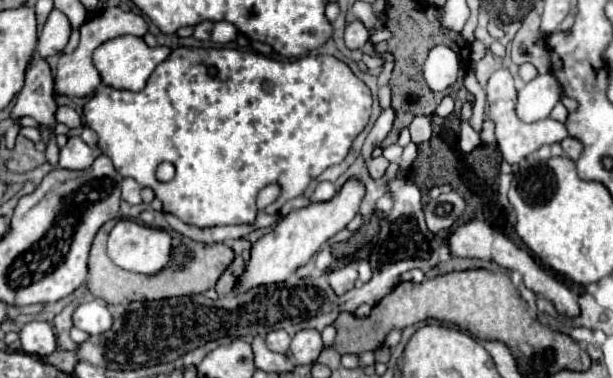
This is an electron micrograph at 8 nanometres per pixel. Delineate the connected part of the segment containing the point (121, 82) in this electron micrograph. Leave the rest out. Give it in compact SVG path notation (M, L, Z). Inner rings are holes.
M124 34L112 40L106 40L102 46L98 46L94 50L94 66L98 68L100 76L102 76L102 84L112 86L112 88L120 88L120 90L132 90L138 92L144 88L148 76L154 72L154 68L158 64L162 64L168 56L170 56L170 48L168 46L156 46L150 48L142 38L132 36L132 34Z

